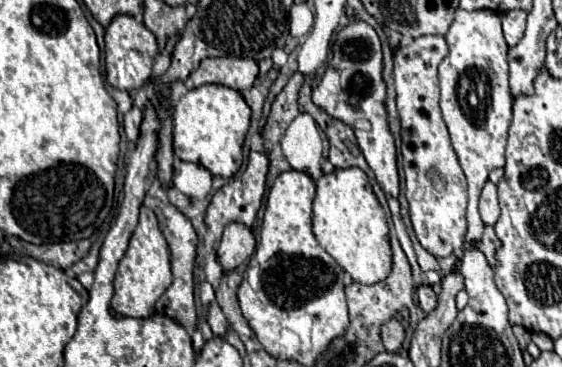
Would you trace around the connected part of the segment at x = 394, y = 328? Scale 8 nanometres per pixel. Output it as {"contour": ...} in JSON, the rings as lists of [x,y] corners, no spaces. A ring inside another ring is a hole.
{"contour":[[[388,319],[386,325],[382,325],[382,343],[386,351],[400,351],[404,339],[404,329],[396,319]]]}

